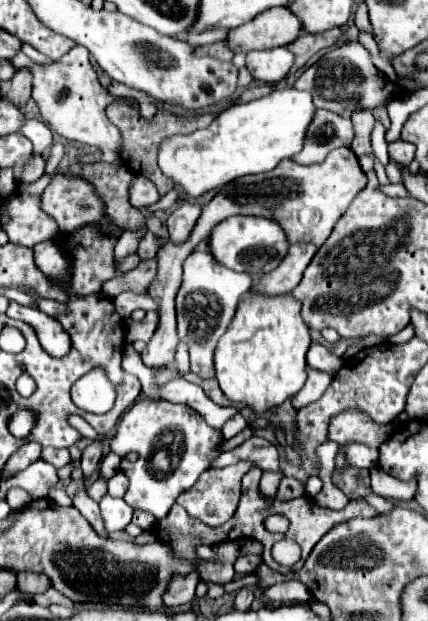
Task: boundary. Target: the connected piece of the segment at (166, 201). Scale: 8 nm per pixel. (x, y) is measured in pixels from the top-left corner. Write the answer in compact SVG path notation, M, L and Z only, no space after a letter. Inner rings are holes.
M172 190L172 192L168 192L166 196L162 196L157 203L145 207L145 209L152 212L167 210L176 200L178 200L178 194L176 194L176 190Z

